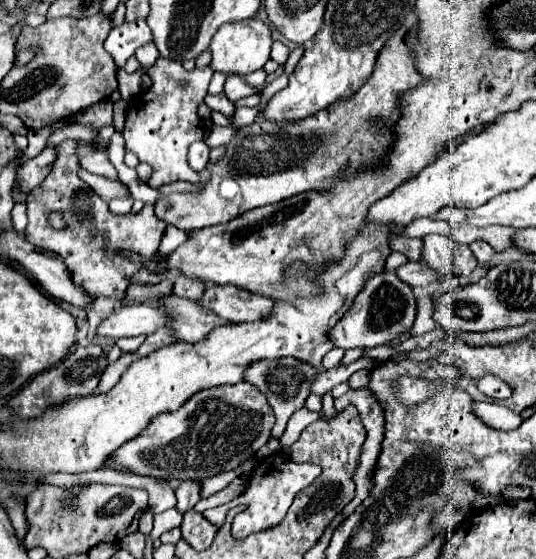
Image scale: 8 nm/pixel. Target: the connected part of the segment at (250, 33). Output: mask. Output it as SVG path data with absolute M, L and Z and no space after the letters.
M244 19L238 23L226 23L220 27L220 31L212 37L212 71L220 71L226 75L248 75L252 71L258 71L264 67L264 63L270 59L270 27L258 19Z

